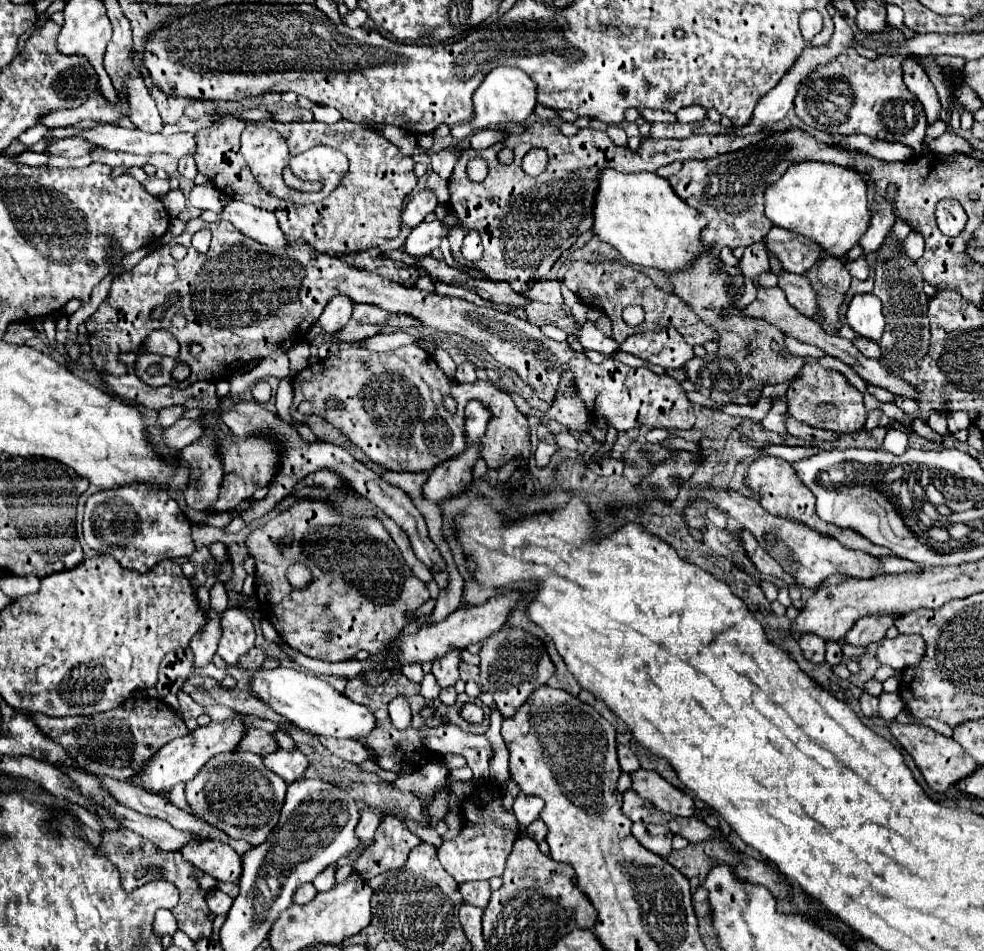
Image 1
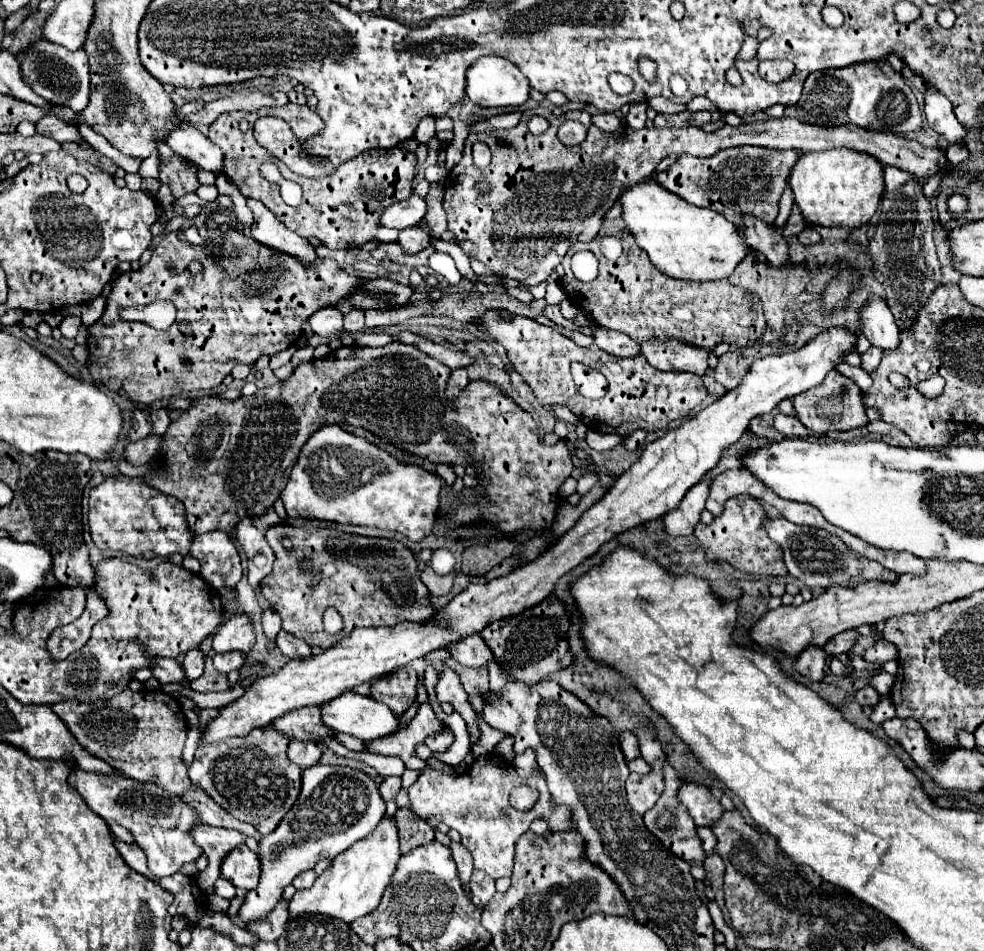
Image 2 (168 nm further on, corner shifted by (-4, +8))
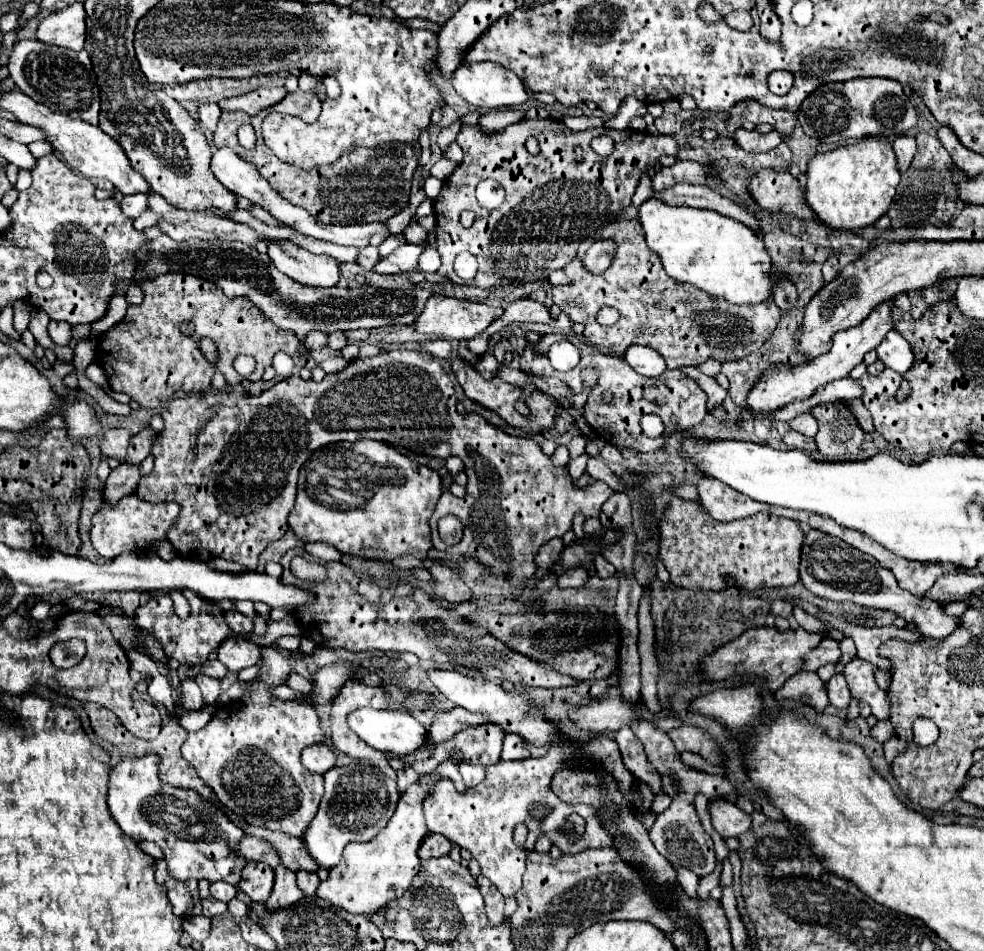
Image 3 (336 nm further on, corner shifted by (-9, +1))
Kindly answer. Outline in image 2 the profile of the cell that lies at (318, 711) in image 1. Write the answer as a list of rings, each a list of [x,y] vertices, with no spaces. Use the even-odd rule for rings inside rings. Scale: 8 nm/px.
[[[347,691],[341,697],[335,697],[321,705],[321,717],[327,727],[339,733],[349,733],[353,737],[359,737],[363,741],[371,741],[377,737],[385,737],[399,729],[399,719],[391,713],[391,709],[367,695],[359,695],[355,691]]]

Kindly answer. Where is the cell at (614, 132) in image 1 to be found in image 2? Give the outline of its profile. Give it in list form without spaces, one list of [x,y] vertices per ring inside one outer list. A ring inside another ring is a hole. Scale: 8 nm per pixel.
[[[599,113],[593,117],[593,123],[603,131],[617,131],[623,125],[621,117],[617,117],[615,113]]]

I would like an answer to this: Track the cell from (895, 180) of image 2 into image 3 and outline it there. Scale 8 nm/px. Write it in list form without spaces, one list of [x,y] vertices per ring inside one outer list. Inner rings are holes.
[[[898,136],[892,146],[894,146],[896,158],[898,158],[900,172],[906,172],[906,168],[910,166],[910,162],[916,154],[916,140],[912,136]]]

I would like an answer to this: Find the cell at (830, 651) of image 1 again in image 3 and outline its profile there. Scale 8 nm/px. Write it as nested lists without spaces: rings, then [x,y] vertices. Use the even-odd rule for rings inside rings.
[[[836,674],[836,676],[828,682],[828,698],[830,698],[830,704],[832,704],[836,710],[848,708],[852,696],[850,696],[850,690],[848,690],[846,680],[844,680],[842,674]]]

